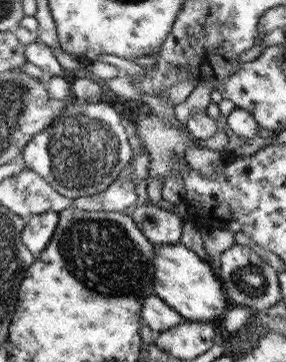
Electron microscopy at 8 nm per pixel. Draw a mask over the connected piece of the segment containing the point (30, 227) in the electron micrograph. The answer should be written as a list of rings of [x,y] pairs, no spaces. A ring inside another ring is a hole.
[[[50,210],[25,218],[20,239],[33,258],[39,256],[39,253],[53,236],[57,221],[58,212],[51,212]]]

